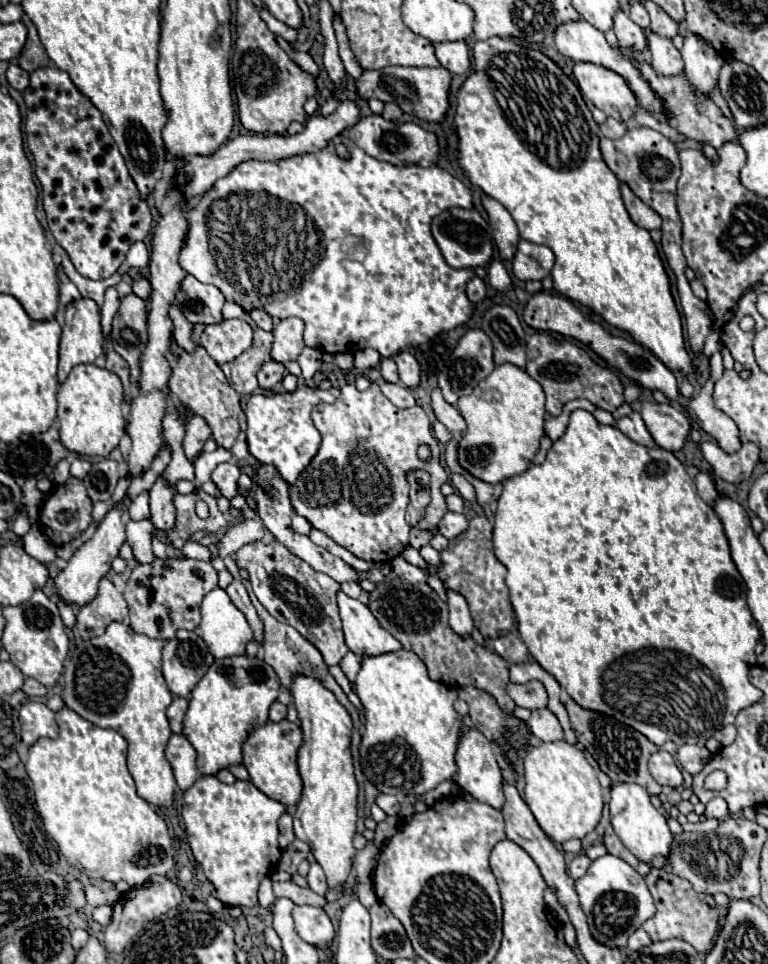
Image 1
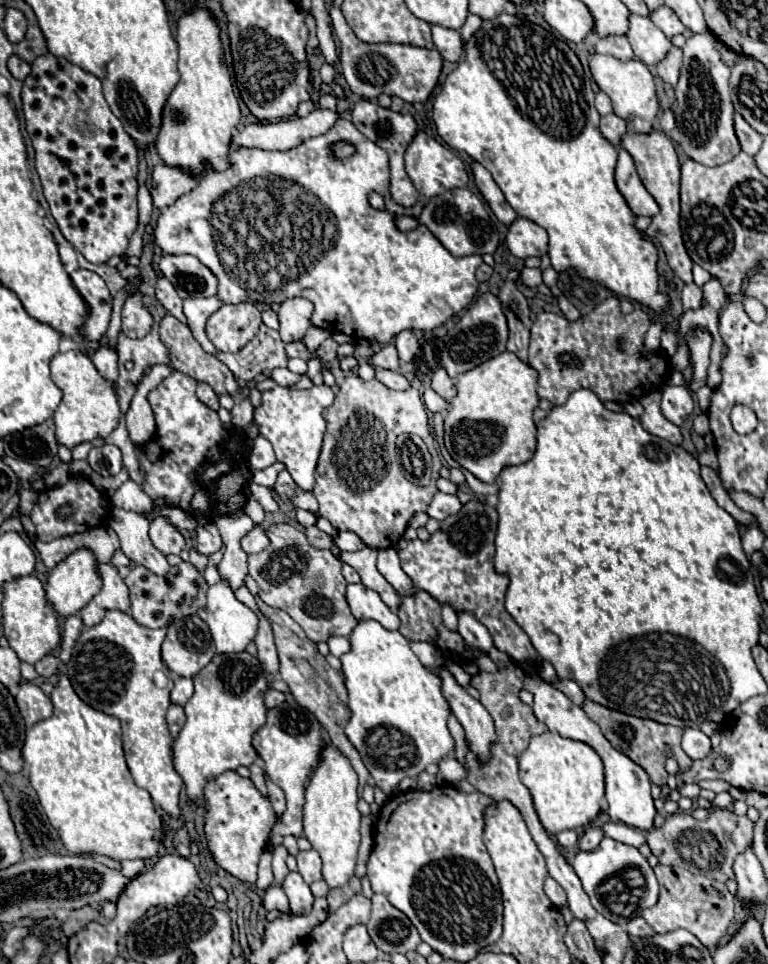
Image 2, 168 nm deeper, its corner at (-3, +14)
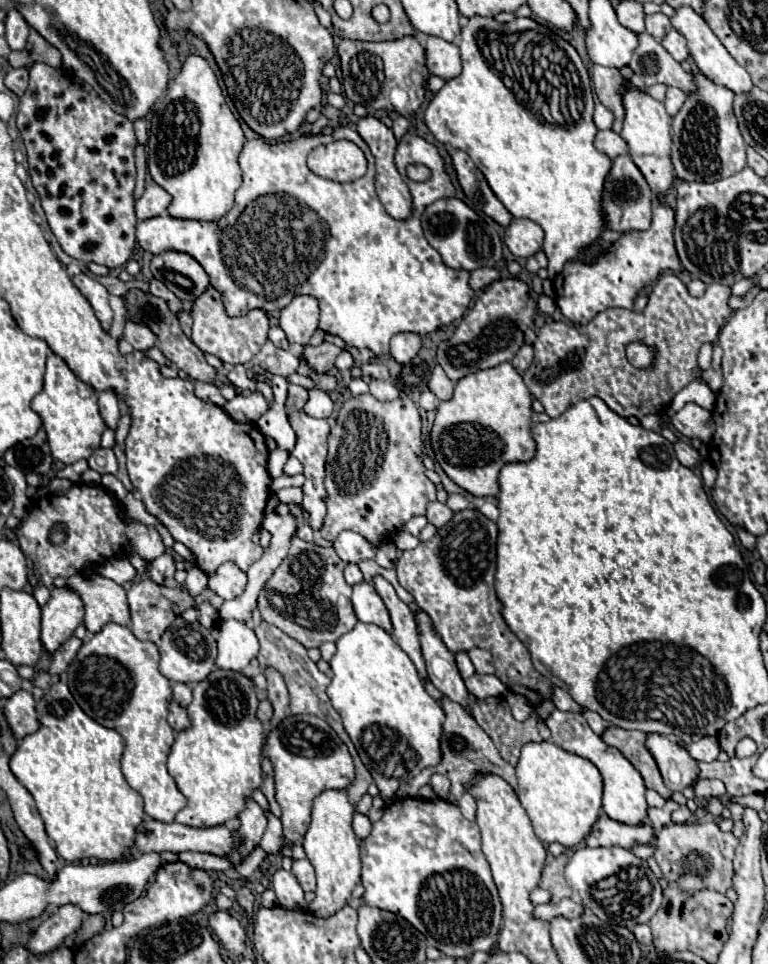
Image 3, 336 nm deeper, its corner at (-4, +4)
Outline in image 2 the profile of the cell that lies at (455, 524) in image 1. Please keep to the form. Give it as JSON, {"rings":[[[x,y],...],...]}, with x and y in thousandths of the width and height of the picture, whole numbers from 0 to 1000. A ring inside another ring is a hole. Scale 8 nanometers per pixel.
{"rings":[[[569,510],[566,517],[561,519],[559,527],[556,527],[556,533],[572,541],[577,541],[582,535],[590,535],[590,531],[598,531],[600,529],[600,521],[595,515],[590,512],[577,512],[577,510]]]}

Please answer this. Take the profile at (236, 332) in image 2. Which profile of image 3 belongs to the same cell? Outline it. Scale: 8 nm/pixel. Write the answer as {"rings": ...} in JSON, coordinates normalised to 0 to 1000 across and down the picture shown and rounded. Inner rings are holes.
{"rings":[[[271,297],[250,315],[250,355],[266,365],[297,378],[320,378],[349,353],[349,328],[344,322],[326,322],[318,328],[302,330],[289,317],[289,309],[279,297]]]}

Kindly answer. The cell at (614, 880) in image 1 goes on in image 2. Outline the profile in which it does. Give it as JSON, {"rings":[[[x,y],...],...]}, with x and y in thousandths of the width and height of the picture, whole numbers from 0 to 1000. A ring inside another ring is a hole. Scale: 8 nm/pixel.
{"rings":[[[785,869],[772,884],[751,884],[746,892],[746,900],[759,915],[759,923],[767,927],[772,942],[801,959],[816,959],[822,954],[819,946],[824,946],[827,940],[832,948],[840,942],[848,942],[858,932],[855,911],[845,894],[832,886],[829,880],[801,873],[798,869]]]}

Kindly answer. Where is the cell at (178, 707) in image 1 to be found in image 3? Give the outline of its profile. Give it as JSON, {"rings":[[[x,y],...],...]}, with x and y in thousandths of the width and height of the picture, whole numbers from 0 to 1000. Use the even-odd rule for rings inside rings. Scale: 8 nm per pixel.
{"rings":[[[224,707],[224,716],[227,716],[227,726],[234,730],[234,732],[245,732],[250,728],[250,714],[245,710],[237,710],[237,707]]]}

